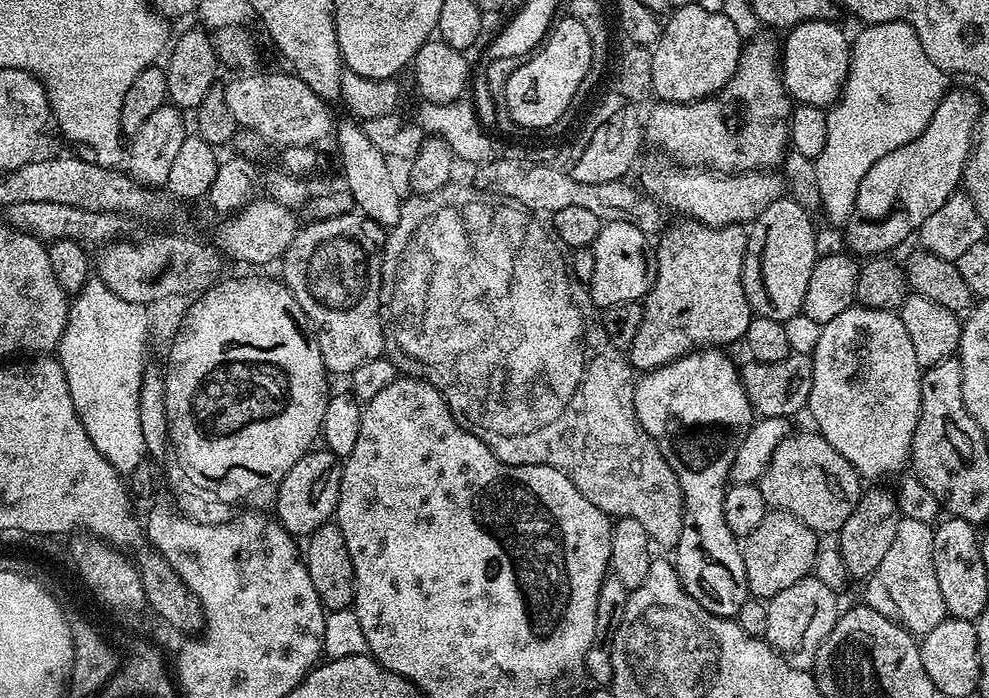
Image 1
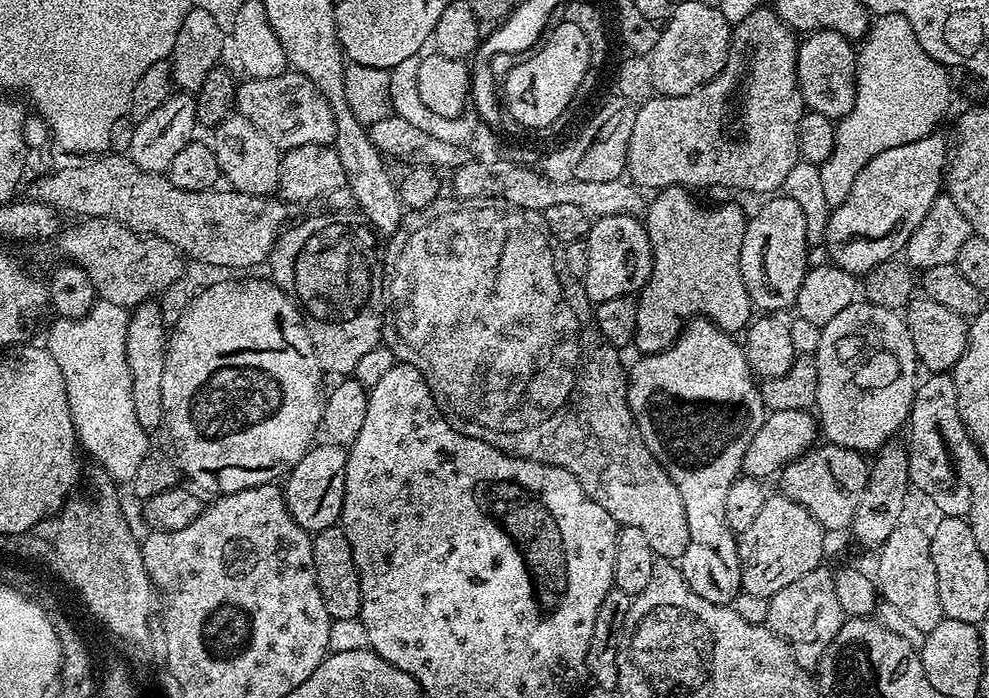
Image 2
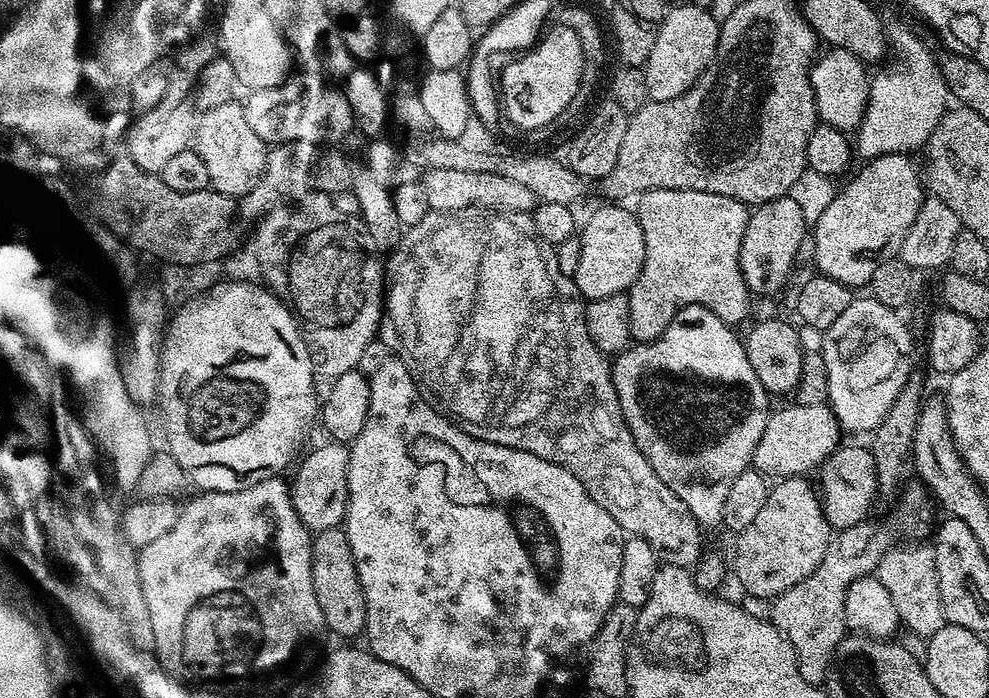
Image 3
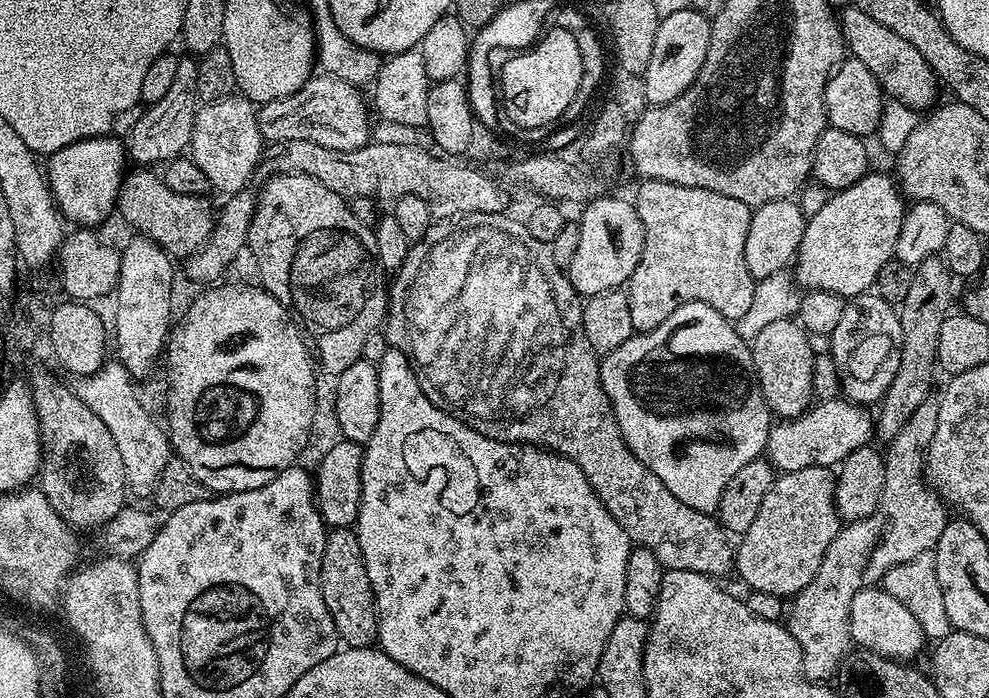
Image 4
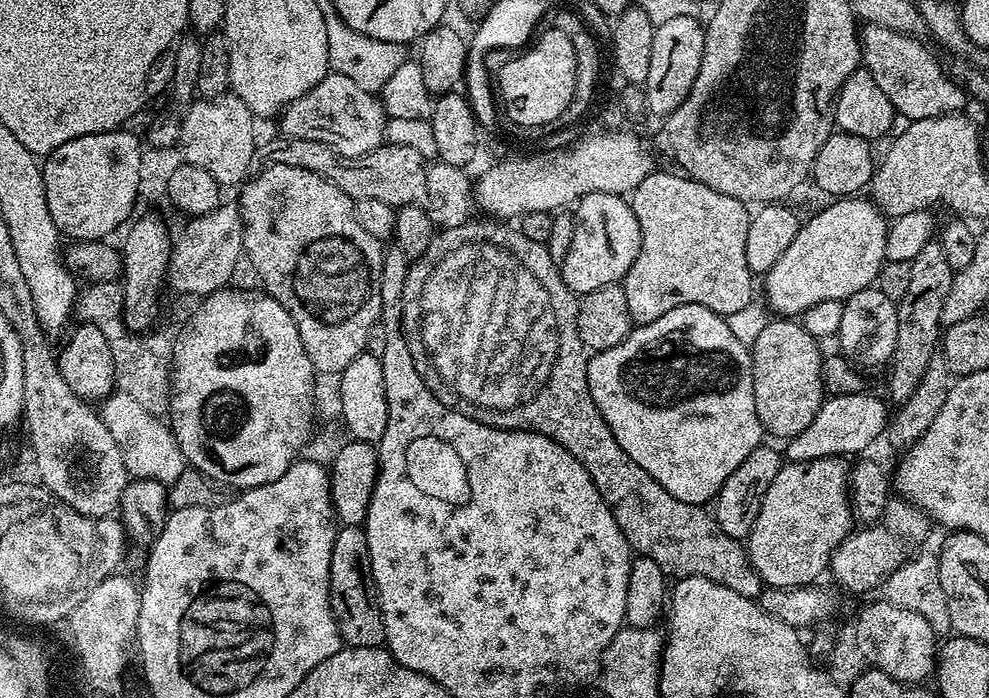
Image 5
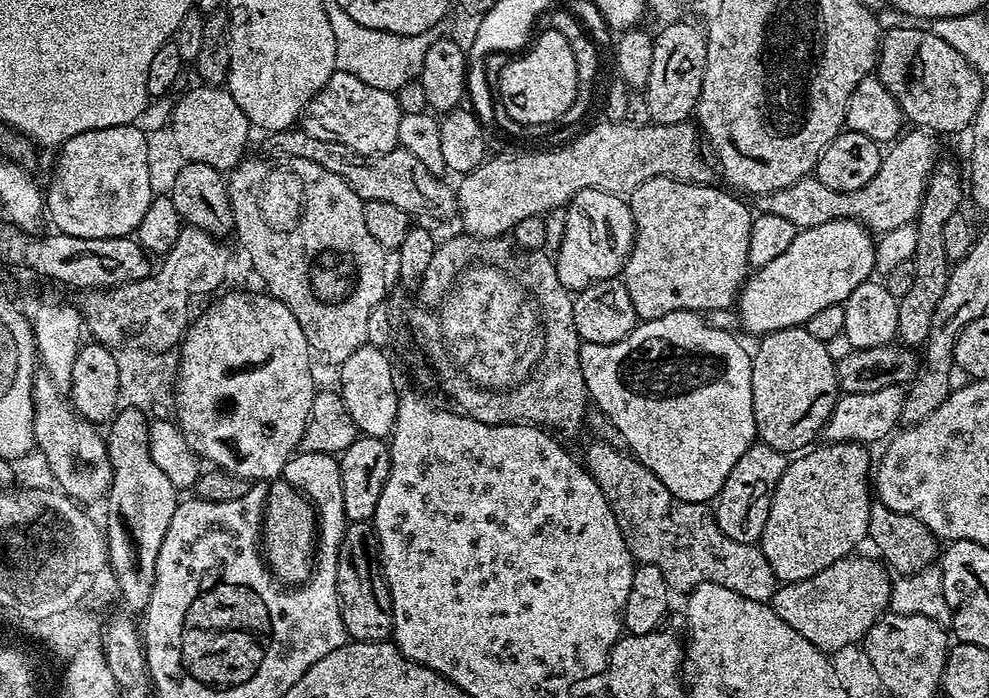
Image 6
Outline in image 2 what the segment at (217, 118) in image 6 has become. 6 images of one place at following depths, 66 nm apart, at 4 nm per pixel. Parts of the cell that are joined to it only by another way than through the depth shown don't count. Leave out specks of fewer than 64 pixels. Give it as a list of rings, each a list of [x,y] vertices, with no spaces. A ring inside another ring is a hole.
[[[233,114],[215,126],[211,136],[210,143],[215,158],[218,159],[221,177],[230,182],[229,187],[233,191],[251,196],[271,195],[277,191],[280,183],[281,151],[249,119]]]

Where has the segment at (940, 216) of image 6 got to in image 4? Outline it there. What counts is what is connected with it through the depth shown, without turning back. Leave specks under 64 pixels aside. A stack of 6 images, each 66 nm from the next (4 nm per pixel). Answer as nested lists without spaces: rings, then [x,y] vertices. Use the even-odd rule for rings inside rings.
[[[931,256],[921,264],[915,265],[910,291],[898,305],[901,320],[898,370],[884,396],[878,401],[880,413],[877,411],[874,416],[874,436],[877,441],[893,440],[898,430],[906,426],[910,414],[914,414],[914,410],[918,410],[918,406],[933,395],[932,379],[935,378],[936,372],[938,373],[938,333],[942,330],[944,319],[953,311],[952,283],[952,271],[946,267],[940,256]]]

